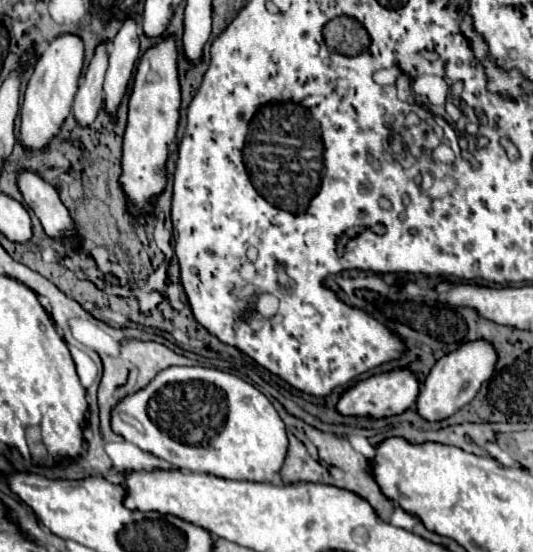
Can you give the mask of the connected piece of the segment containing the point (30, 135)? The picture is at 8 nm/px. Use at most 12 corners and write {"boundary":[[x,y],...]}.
{"boundary":[[49,41],[21,107],[21,141],[41,149],[71,113],[85,47]]}

